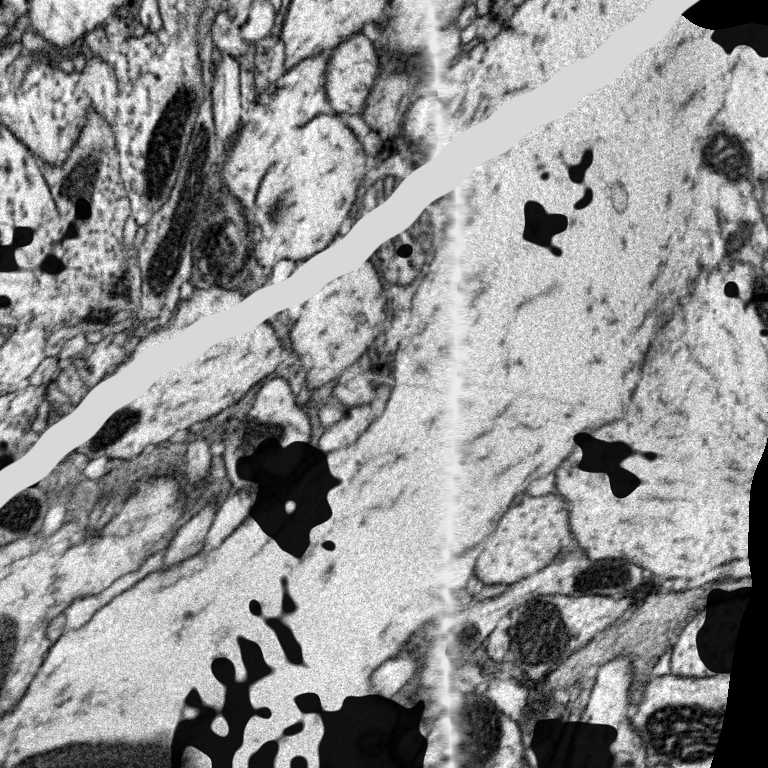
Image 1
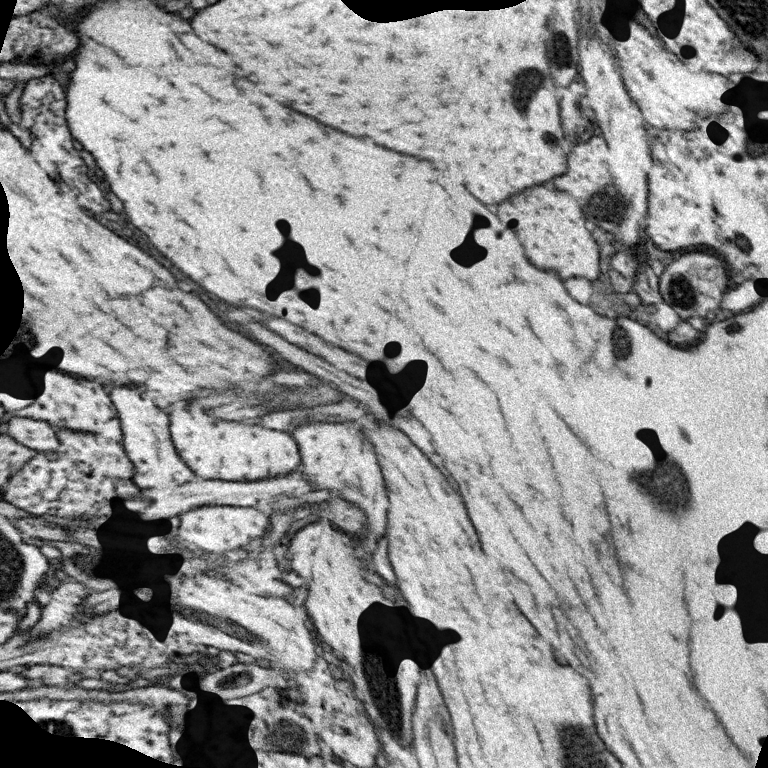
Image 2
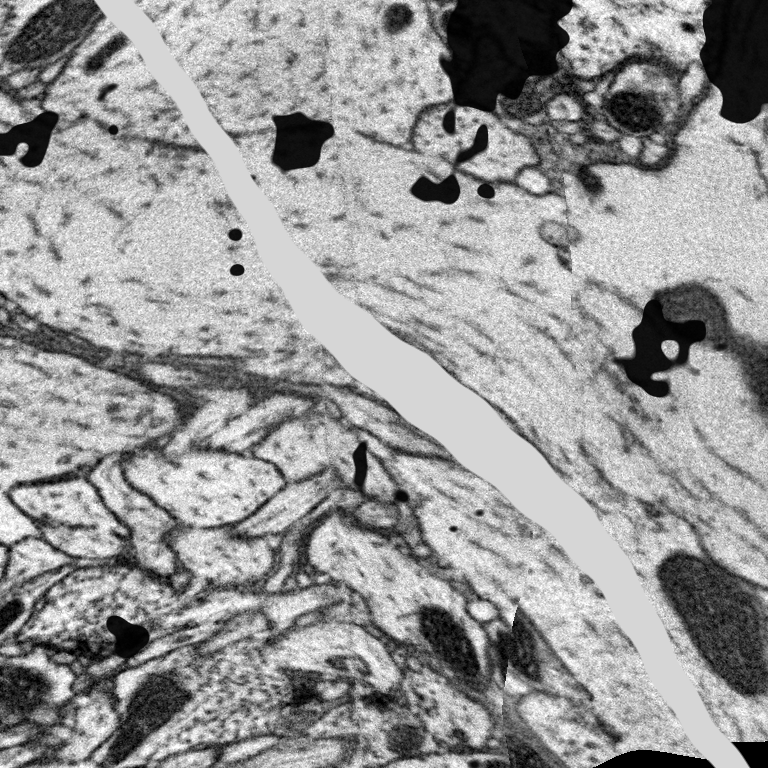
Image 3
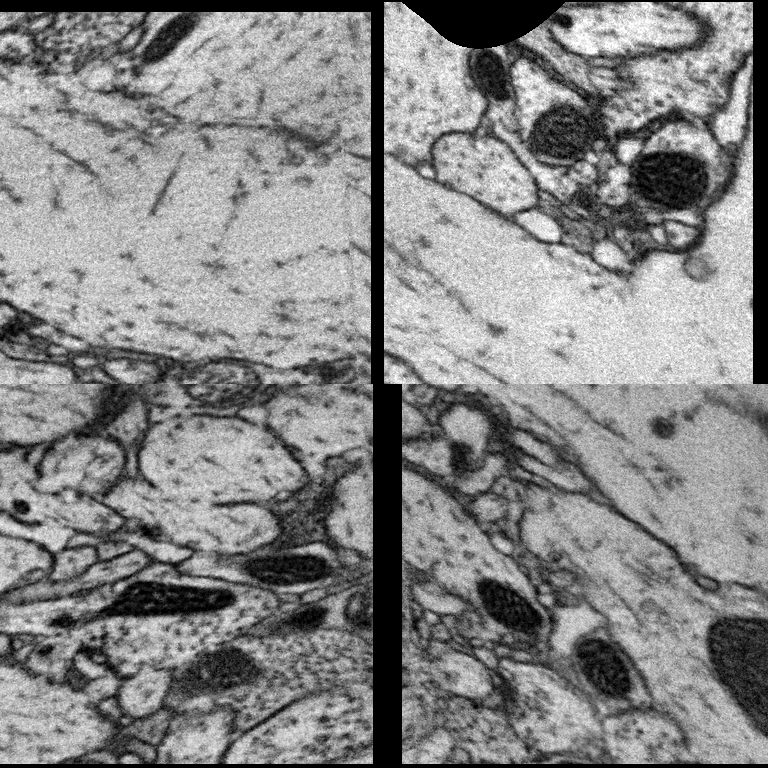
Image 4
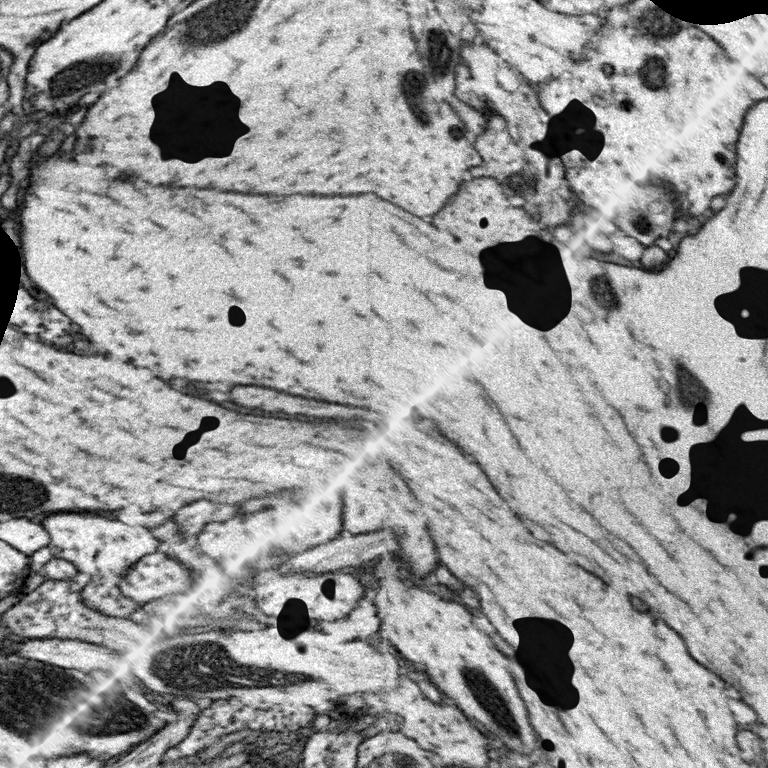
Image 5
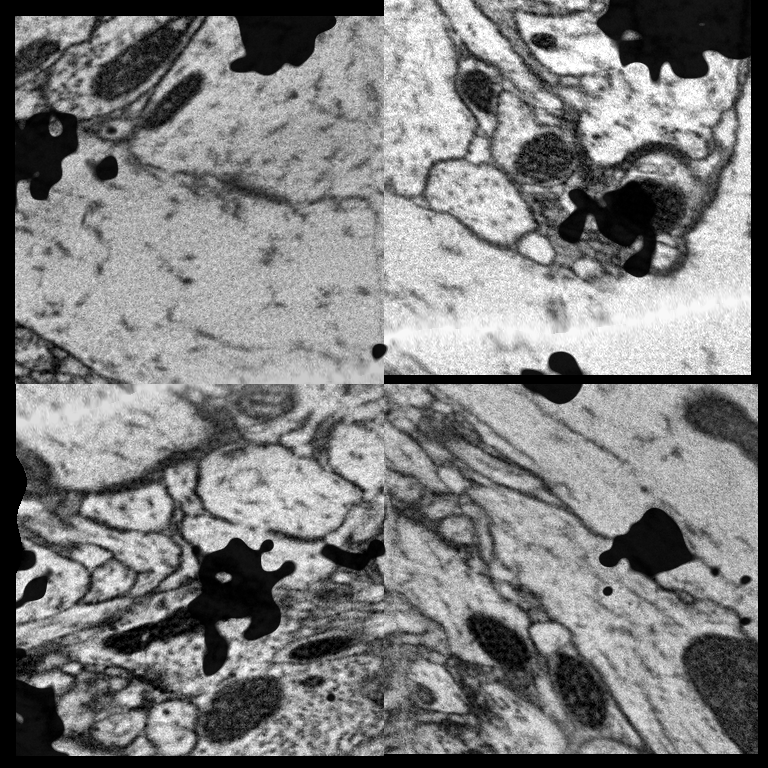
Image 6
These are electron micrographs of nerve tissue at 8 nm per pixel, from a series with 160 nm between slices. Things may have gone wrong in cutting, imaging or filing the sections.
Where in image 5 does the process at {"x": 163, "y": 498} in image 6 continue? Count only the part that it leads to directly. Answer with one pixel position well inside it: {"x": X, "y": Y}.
{"x": 103, "y": 550}

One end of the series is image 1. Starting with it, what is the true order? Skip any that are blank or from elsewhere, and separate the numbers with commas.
1, 4, 6, 3, 2, 5

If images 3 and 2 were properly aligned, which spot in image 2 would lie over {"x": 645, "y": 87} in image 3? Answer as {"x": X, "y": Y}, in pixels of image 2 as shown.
{"x": 720, "y": 277}

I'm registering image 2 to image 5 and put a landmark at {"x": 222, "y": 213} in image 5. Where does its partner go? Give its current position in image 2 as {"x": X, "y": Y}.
{"x": 293, "y": 141}

